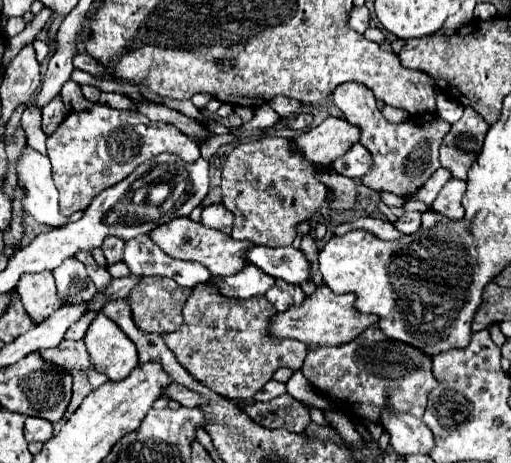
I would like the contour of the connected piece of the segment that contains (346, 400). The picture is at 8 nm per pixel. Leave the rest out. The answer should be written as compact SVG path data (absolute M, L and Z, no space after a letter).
M371 326L349 344L309 348L301 372L325 398L331 400L335 410L361 422L381 424L381 412L385 408L417 418L423 416L429 392L441 384L431 368L433 360L421 348L391 340L379 326Z

